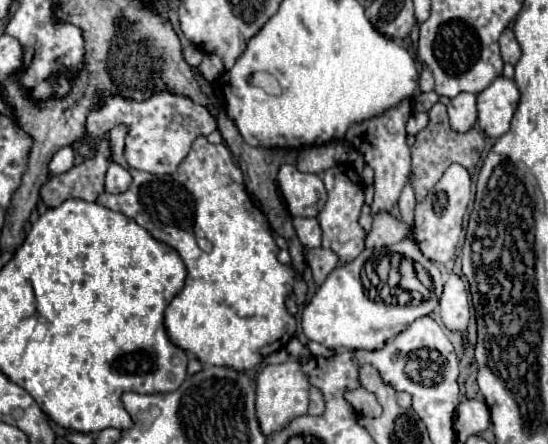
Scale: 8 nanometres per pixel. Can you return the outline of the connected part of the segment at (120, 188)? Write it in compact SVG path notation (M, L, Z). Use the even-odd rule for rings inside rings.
M111 164L105 176L105 190L111 194L121 194L131 186L131 174L119 164Z

